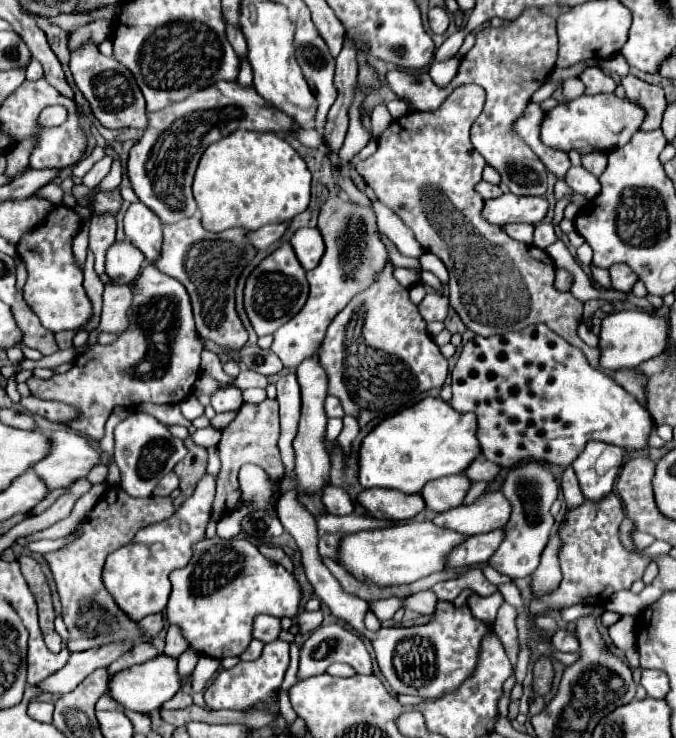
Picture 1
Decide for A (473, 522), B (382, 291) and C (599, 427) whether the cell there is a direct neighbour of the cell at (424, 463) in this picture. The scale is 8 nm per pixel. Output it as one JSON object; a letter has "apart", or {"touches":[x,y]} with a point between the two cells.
{"A":"apart","B":{"touches":[394,411]},"C":{"touches":[475,422]}}

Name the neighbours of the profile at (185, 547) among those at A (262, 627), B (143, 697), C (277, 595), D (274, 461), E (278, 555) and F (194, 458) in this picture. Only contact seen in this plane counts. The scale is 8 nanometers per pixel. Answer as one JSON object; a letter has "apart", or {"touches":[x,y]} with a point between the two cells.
{"A":"apart","B":"apart","C":{"touches":[177,569]},"D":{"touches":[213,499]},"E":"apart","F":{"touches":[195,486]}}

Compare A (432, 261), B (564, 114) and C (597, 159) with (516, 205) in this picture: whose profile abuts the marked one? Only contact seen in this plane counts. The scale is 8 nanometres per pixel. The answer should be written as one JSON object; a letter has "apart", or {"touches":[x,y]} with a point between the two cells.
{"A":"apart","B":"apart","C":"apart"}

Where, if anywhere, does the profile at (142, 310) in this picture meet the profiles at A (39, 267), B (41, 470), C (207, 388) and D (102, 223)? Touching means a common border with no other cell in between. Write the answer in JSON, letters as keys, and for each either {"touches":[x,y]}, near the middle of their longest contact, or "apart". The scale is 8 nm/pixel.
{"A":"apart","B":{"touches":[80,434]},"C":{"touches":[195,382]},"D":"apart"}

